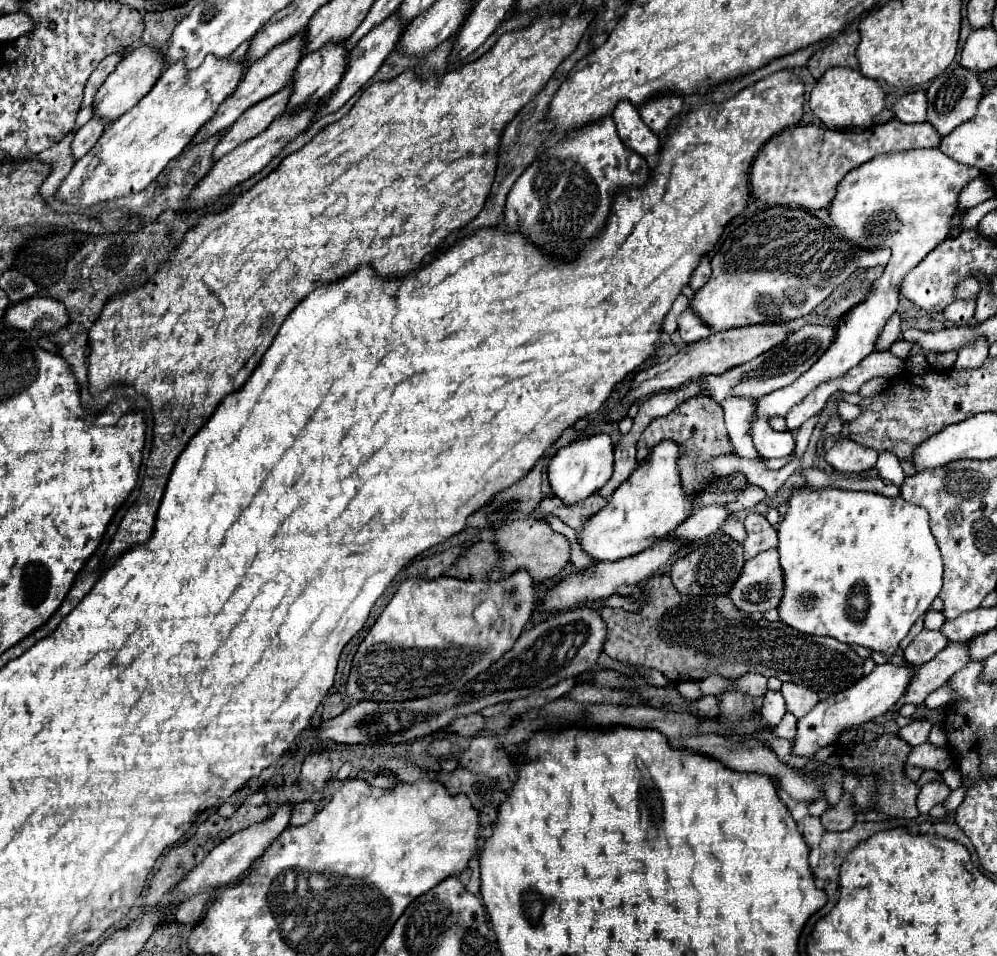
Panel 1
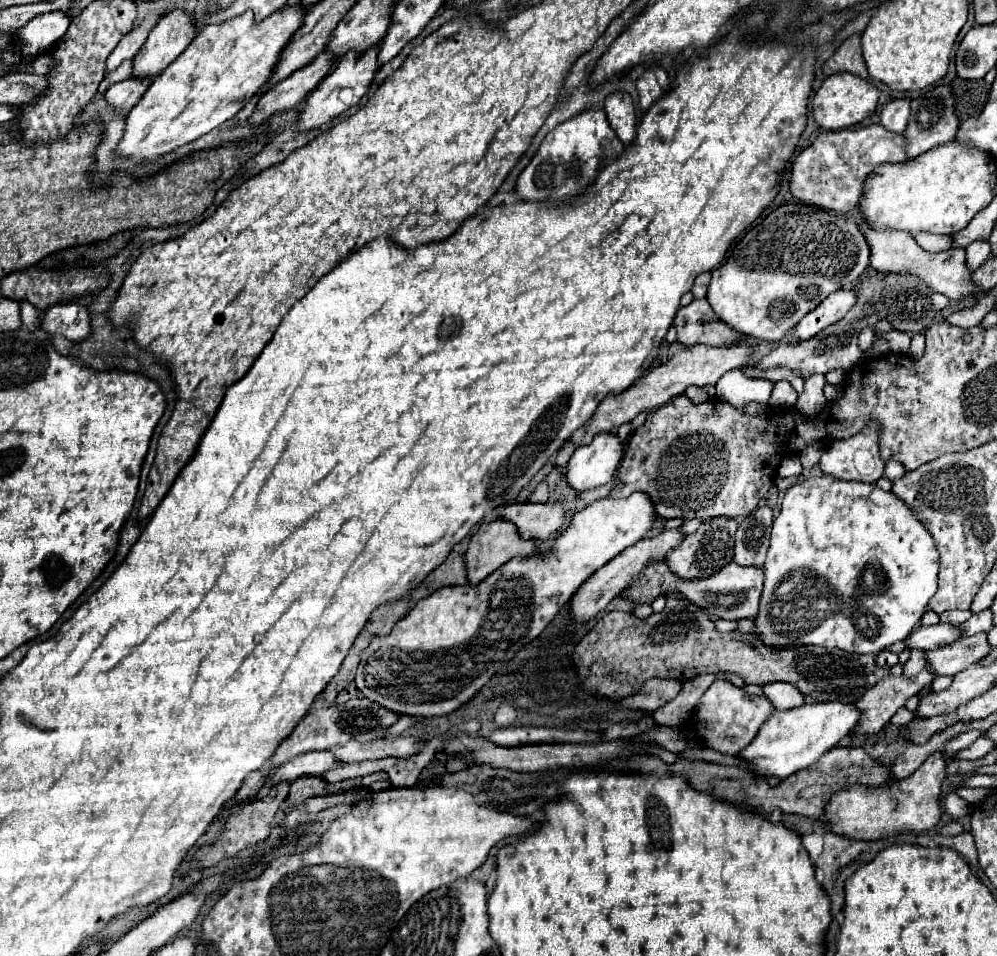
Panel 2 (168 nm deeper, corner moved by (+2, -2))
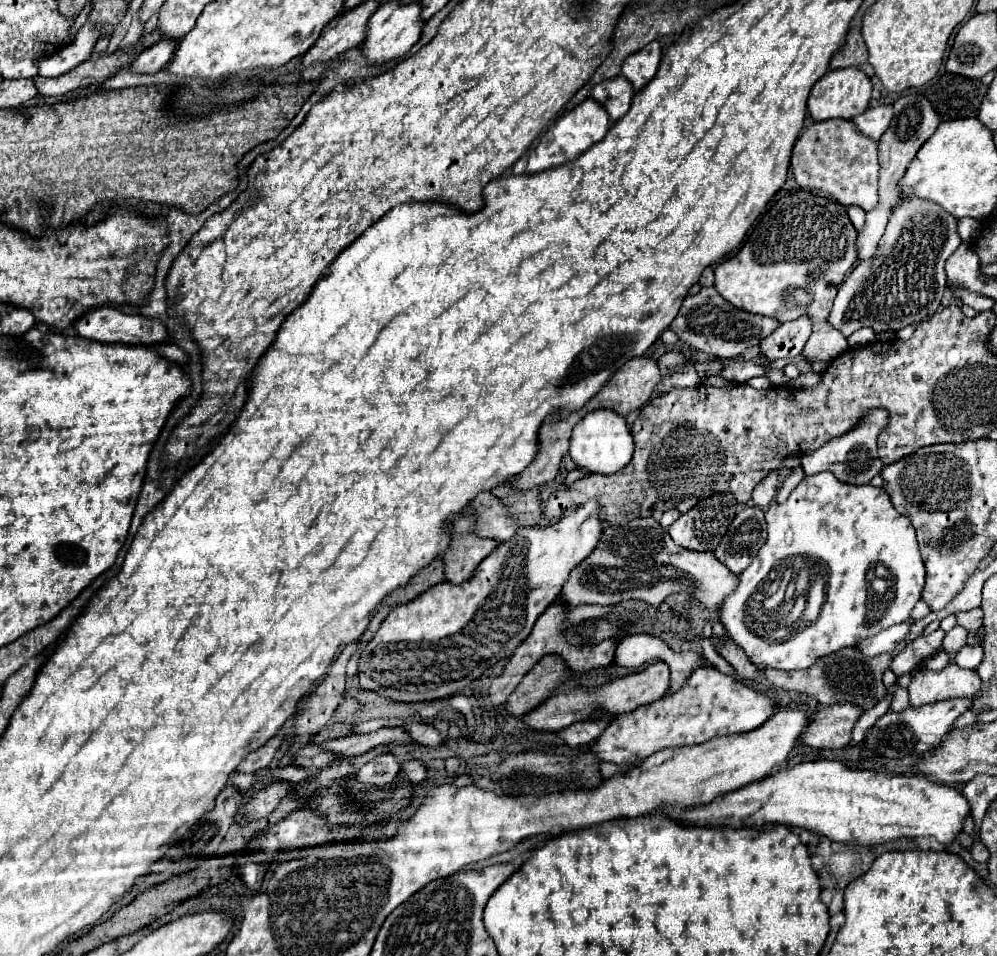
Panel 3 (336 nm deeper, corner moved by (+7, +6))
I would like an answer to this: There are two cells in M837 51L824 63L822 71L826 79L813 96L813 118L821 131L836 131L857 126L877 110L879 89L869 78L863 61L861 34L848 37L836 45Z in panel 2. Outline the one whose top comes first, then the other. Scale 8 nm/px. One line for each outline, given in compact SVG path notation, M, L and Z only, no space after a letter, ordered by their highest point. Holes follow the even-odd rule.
M861 34L848 37L836 45L837 51L824 63L822 71L826 78L837 73L850 73L869 80L869 73L863 61Z
M845 72L828 76L815 90L811 102L814 121L821 127L821 131L855 127L877 110L879 93L879 89L871 79L862 79L862 77Z

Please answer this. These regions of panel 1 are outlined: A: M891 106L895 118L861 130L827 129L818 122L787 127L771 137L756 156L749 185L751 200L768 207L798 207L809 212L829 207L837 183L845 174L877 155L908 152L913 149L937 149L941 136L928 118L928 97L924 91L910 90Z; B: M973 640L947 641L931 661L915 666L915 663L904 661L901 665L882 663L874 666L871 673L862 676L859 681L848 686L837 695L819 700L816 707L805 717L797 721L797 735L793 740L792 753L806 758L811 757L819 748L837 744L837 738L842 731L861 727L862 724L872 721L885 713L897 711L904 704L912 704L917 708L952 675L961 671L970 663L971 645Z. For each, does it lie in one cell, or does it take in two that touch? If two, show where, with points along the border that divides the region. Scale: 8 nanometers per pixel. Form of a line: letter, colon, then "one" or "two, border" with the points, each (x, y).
A: two, border (894, 118), (904, 122), (926, 121)
B: two, border (917, 666), (907, 690), (894, 706), (894, 710)

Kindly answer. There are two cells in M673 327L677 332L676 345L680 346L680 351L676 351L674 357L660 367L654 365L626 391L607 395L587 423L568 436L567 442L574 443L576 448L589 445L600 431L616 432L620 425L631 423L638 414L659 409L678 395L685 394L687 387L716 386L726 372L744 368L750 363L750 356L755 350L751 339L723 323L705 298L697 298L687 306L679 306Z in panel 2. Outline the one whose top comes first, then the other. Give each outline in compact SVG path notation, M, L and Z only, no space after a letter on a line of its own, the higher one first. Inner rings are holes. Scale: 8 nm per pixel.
M697 298L687 306L679 306L673 327L677 332L676 345L683 348L697 345L731 347L748 339L741 331L723 323L705 298Z
M747 339L731 347L697 345L687 348L678 347L678 349L680 351L676 351L670 361L662 363L660 367L657 367L658 364L654 365L647 374L632 383L631 387L626 388L626 391L607 395L587 423L568 436L567 442L574 443L576 448L589 445L600 431L616 432L620 425L631 423L638 414L659 409L678 395L685 394L687 387L716 386L726 372L744 368L750 363L750 356L753 355L755 347L751 339Z

